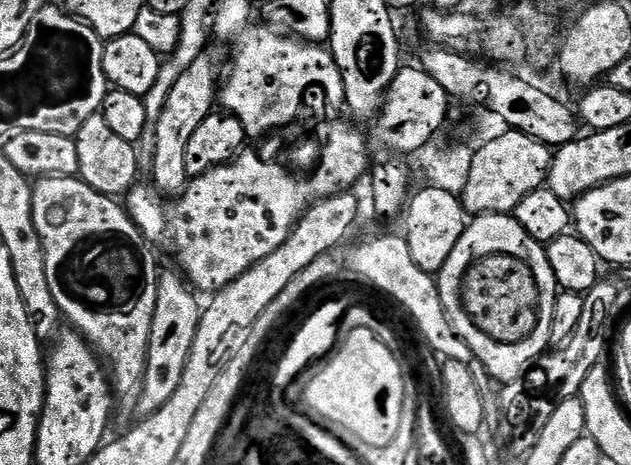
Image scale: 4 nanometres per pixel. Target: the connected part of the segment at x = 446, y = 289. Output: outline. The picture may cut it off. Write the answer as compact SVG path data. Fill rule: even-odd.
M481 214L473 217L465 225L458 244L454 244L450 260L446 260L440 269L438 285L442 308L454 332L466 340L476 359L497 383L520 382L528 365L544 349L549 349L554 300L558 293L554 268L550 268L547 249L535 242L512 214Z

